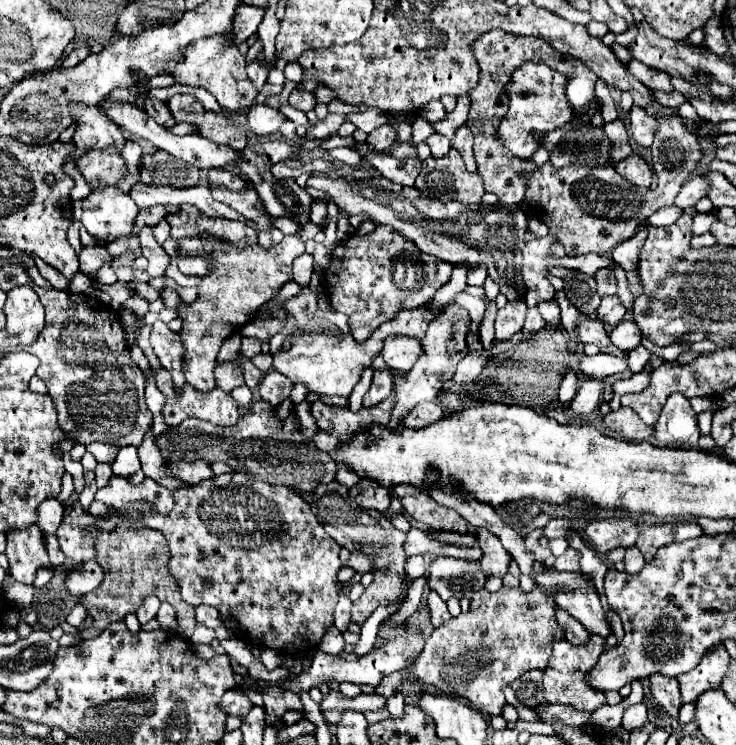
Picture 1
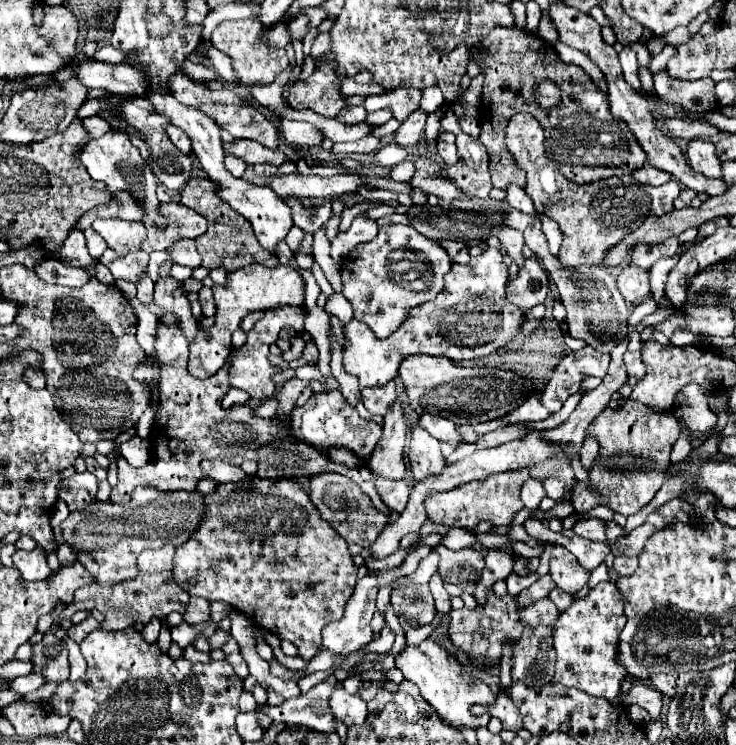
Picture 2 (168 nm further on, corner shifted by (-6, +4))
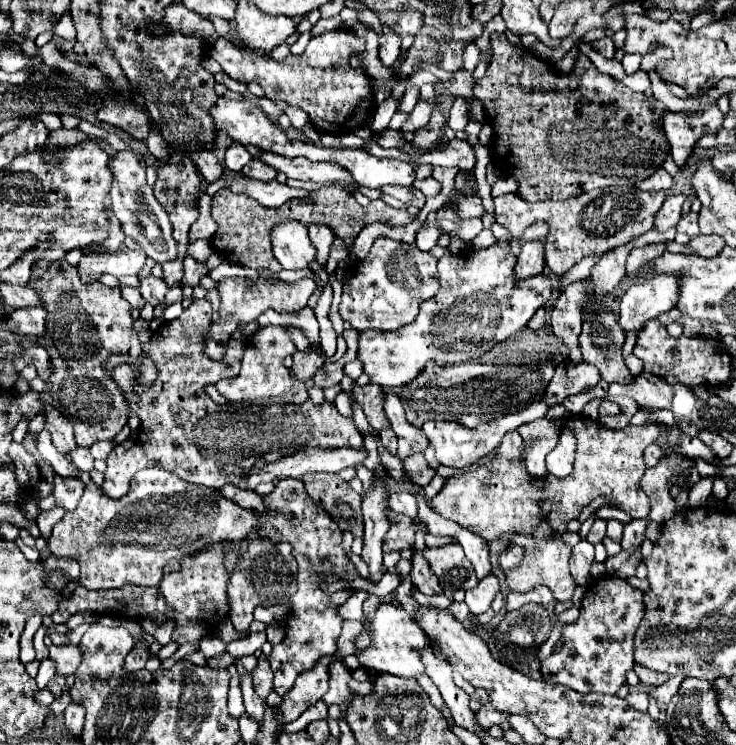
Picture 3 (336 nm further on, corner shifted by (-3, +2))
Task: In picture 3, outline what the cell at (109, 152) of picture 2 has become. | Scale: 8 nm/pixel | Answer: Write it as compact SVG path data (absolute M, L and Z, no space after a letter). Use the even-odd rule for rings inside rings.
M121 150L113 158L109 158L109 168L113 172L113 186L111 186L111 210L121 222L125 232L125 248L129 250L143 250L149 258L163 264L177 258L177 242L171 236L171 222L167 212L153 196L153 188L145 180L145 160L141 154L133 150Z

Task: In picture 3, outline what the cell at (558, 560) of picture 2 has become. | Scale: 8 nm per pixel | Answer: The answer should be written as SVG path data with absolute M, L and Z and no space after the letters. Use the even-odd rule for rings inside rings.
M575 416L575 418L563 420L563 428L569 428L577 440L573 472L567 478L555 478L551 474L547 474L545 478L531 476L527 472L523 456L521 456L523 454L523 438L515 430L515 432L505 434L505 438L499 446L499 452L491 462L487 462L485 466L481 466L477 470L447 478L443 490L433 498L433 510L439 516L449 518L475 534L481 532L487 542L501 540L507 548L511 548L511 546L523 548L523 560L515 568L515 576L505 576L507 586L511 590L527 592L537 584L545 584L553 592L555 600L559 600L559 602L571 600L573 592L575 592L575 580L571 578L571 572L569 572L571 546L563 544L563 540L561 540L561 536L567 532L565 524L573 518L579 518L581 510L585 506L589 506L589 502L595 500L597 496L615 498L621 504L621 508L625 508L625 512L629 512L633 518L645 518L649 514L651 506L649 506L647 494L643 490L639 490L639 480L645 474L643 450L649 444L653 444L659 436L657 426L627 426L623 430L613 430L613 428L607 428L599 422L595 422L595 420L589 420L587 416Z

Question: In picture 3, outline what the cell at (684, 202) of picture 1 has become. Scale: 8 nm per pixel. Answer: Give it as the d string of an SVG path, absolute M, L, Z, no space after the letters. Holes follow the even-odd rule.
M669 194L659 210L659 214L655 214L655 226L653 230L657 232L667 232L669 228L677 226L679 218L681 218L681 206L685 202L683 194Z

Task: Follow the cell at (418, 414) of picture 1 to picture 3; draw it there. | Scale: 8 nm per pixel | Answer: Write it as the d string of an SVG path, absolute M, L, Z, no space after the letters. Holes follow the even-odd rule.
M539 400L539 402L533 402L529 408L521 410L519 414L507 414L507 416L501 416L497 420L481 422L475 428L463 426L459 422L425 422L423 432L427 434L429 444L435 448L435 458L439 460L441 466L449 466L449 468L455 468L455 470L467 470L467 468L475 466L479 462L479 458L483 458L491 450L495 450L509 430L517 430L519 426L523 426L527 422L533 422L537 418L545 418L547 410L549 408L545 406L545 402Z

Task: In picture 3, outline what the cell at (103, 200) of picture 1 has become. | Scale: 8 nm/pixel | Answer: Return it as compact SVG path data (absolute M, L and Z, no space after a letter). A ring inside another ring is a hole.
M115 252L115 254L87 254L79 260L77 270L83 282L95 282L101 274L111 274L115 278L121 276L137 276L145 266L147 256L143 252Z

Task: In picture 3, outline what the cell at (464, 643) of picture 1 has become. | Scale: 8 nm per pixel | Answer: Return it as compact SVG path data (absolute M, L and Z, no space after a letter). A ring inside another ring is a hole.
M483 706L483 708L477 712L477 720L479 720L479 724L481 724L483 728L491 728L491 726L495 726L495 724L505 722L505 720L507 720L507 714L495 710L493 706Z

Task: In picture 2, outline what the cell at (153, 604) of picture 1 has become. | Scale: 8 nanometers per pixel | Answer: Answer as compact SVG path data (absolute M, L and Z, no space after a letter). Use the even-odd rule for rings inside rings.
M152 618L152 620L144 626L141 632L143 638L148 640L148 642L152 642L152 640L156 642L160 633L160 626L162 626L162 624L160 624L160 620L158 620L158 618Z

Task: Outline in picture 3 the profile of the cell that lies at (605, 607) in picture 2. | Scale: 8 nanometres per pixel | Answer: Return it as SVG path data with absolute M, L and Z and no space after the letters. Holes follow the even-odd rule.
M601 576L595 582L599 584L589 586L585 592L579 620L567 626L561 636L565 648L541 664L541 674L547 682L565 684L581 694L615 694L623 686L625 674L635 666L633 638L641 624L645 602L643 592L619 576Z

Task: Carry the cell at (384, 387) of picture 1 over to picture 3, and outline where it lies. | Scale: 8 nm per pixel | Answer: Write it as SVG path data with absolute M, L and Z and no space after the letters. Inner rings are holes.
M367 384L367 386L355 386L351 388L351 394L355 398L355 402L363 408L367 422L371 424L373 430L383 430L389 426L387 416L383 414L383 390L375 384Z

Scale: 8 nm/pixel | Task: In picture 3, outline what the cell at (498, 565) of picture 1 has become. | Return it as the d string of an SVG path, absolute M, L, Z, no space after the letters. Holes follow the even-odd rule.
M489 574L487 578L483 578L481 582L479 582L479 586L477 588L471 588L471 590L467 590L465 592L465 604L469 606L469 610L471 610L471 614L483 614L483 612L487 612L489 608L491 608L491 602L493 602L493 598L495 598L495 594L499 592L499 578L497 576L493 576L493 574Z

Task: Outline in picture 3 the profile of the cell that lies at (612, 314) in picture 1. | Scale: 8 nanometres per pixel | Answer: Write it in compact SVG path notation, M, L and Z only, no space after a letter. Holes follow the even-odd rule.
M655 244L655 246L631 250L631 254L627 258L627 274L631 278L643 276L647 270L647 262L653 258L659 258L663 252L665 252L665 244Z

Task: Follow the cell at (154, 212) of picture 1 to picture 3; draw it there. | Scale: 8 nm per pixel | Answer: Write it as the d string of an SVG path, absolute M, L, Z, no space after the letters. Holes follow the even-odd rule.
M203 192L203 196L200 197L199 206L199 217L189 230L191 242L195 242L199 238L211 238L217 232L217 224L211 218L211 196L207 192Z

